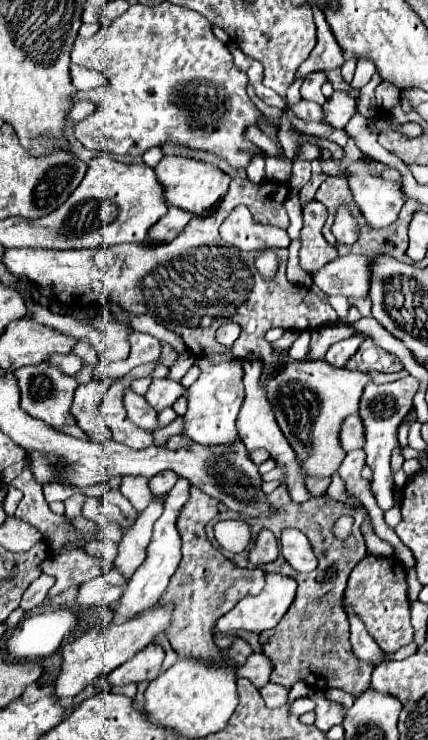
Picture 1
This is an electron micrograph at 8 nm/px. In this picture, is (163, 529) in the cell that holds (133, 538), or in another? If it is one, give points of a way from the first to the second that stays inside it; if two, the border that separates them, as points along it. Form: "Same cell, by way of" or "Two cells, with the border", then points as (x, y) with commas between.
Two cells, with the border (127, 582), (130, 581), (136, 569), (146, 560), (154, 523), (162, 516), (164, 510), (164, 497)

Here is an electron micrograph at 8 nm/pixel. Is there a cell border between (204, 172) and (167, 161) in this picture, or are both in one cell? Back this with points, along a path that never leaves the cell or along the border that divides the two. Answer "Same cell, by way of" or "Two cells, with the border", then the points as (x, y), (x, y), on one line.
Same cell, by way of (186, 163)

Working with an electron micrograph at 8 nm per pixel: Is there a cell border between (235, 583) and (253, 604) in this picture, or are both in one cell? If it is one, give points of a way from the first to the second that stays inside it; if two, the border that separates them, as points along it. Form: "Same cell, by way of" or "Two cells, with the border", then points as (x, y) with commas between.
Two cells, with the border (216, 631), (218, 619), (226, 615), (228, 611), (231, 611), (240, 599), (262, 592), (262, 589), (266, 586), (267, 573)

